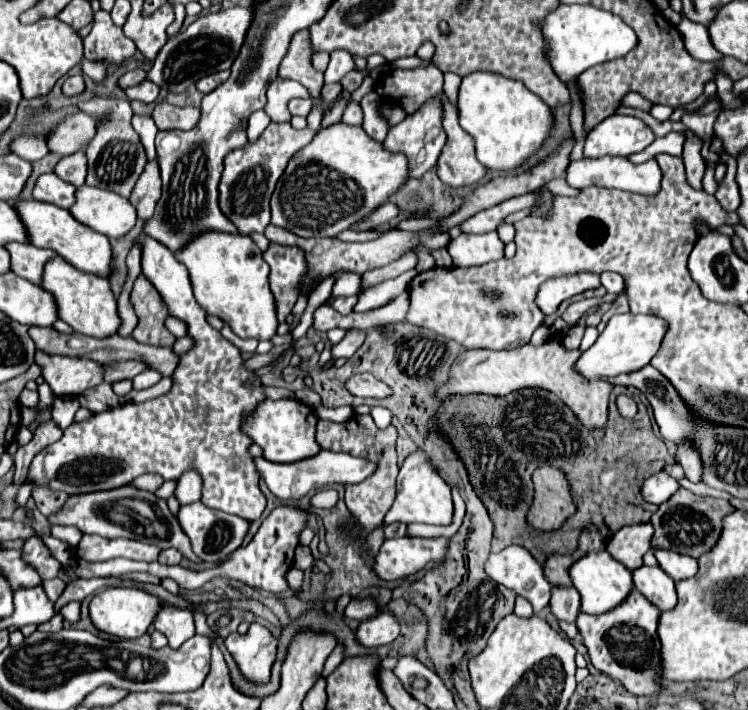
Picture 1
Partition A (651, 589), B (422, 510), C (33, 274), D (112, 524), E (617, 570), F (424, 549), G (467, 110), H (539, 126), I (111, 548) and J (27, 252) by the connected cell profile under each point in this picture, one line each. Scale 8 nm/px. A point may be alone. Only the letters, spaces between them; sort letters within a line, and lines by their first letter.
A
B
C J
D
E
F
G H
I

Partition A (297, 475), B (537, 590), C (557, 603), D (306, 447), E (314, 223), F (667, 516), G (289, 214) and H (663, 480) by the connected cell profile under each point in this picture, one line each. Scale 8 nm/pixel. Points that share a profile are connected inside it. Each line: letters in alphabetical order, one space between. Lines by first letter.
A
B
C
D
E G
F
H

